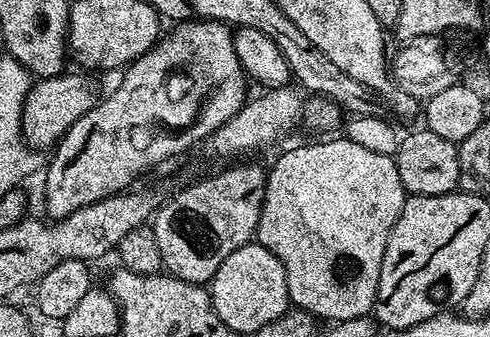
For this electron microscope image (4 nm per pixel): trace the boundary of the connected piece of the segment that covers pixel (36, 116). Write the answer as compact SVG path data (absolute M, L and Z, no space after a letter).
M64 72L56 78L44 78L36 81L27 94L23 105L23 140L28 147L54 147L63 133L68 130L81 116L85 116L101 101L99 86L94 82L92 75L87 72L70 74Z

